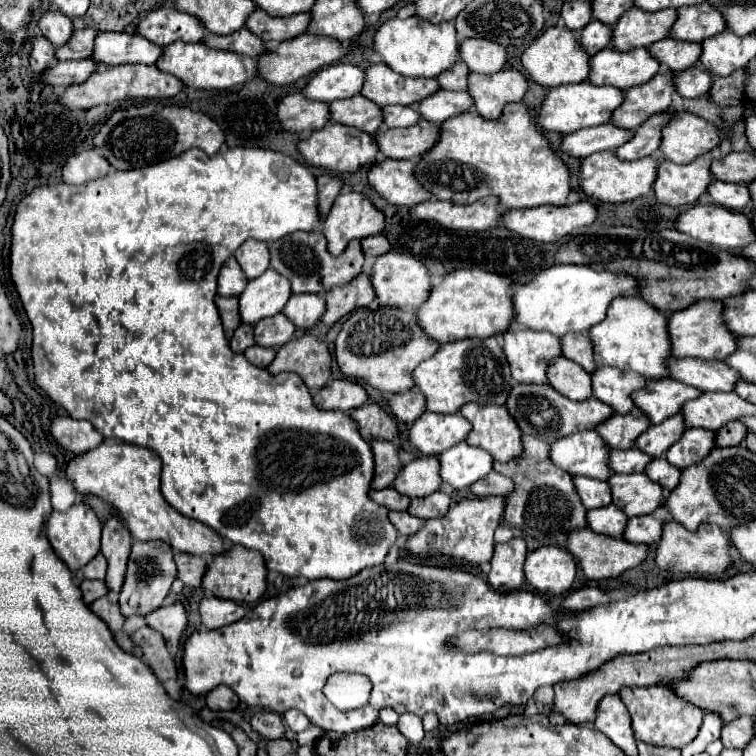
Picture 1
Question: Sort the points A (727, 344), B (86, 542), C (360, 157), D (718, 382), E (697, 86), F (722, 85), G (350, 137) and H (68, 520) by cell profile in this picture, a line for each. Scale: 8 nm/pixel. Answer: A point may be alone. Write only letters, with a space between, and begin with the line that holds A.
A
B H
C G
D
E
F

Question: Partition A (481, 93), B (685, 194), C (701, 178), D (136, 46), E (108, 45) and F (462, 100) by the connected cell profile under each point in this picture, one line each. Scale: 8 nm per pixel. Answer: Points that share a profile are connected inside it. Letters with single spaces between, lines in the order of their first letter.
A
B C
D E
F

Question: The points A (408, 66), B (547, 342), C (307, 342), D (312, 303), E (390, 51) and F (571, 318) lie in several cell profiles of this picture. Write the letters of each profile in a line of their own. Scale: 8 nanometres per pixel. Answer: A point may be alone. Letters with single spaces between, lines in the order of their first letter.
A E
B
C
D
F

